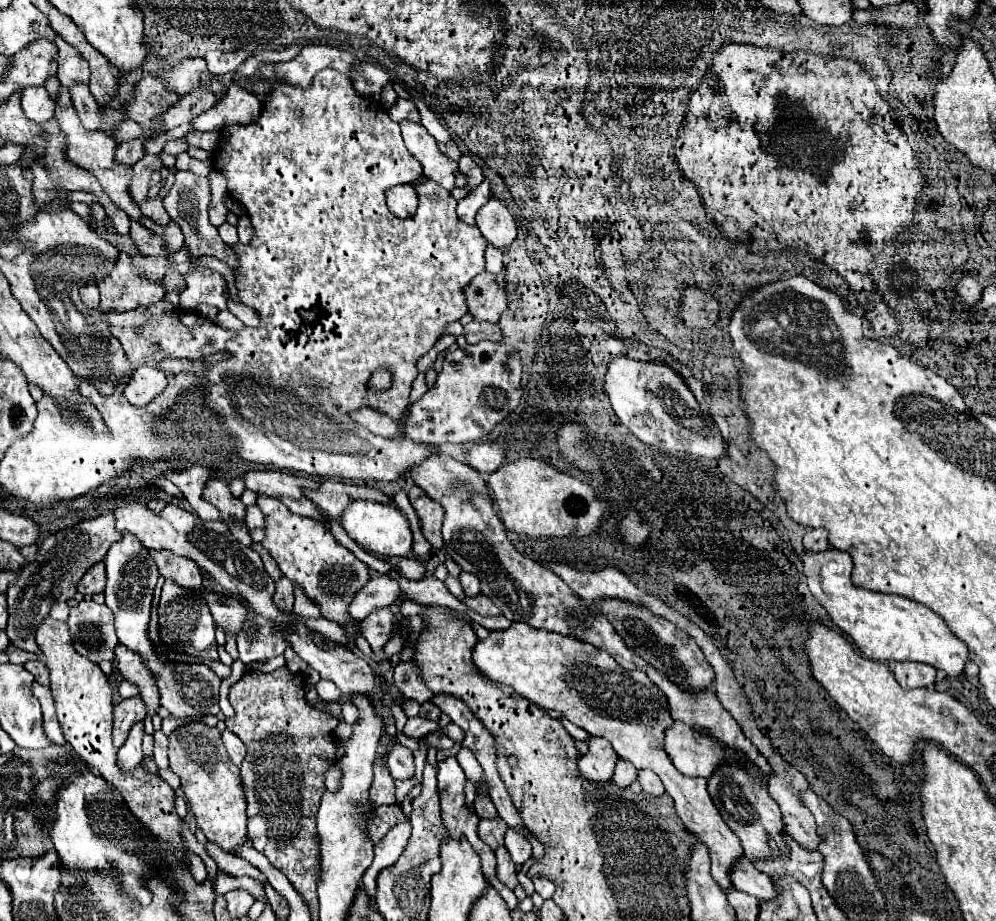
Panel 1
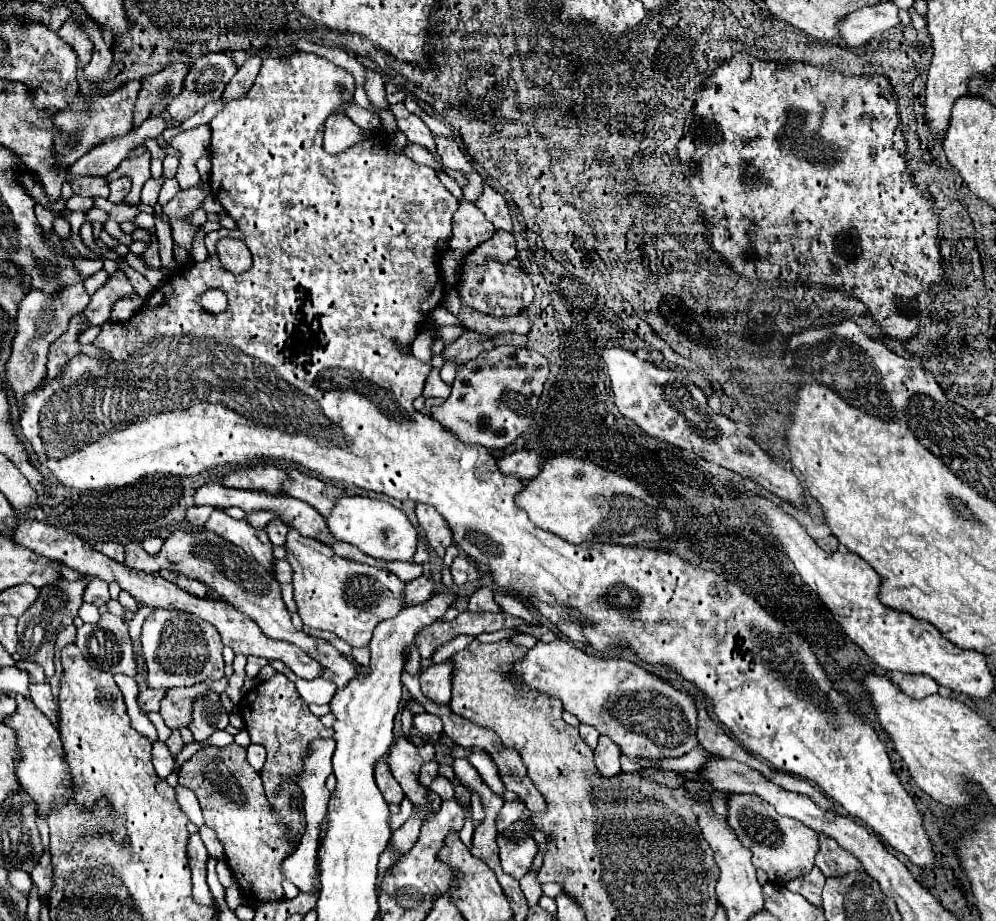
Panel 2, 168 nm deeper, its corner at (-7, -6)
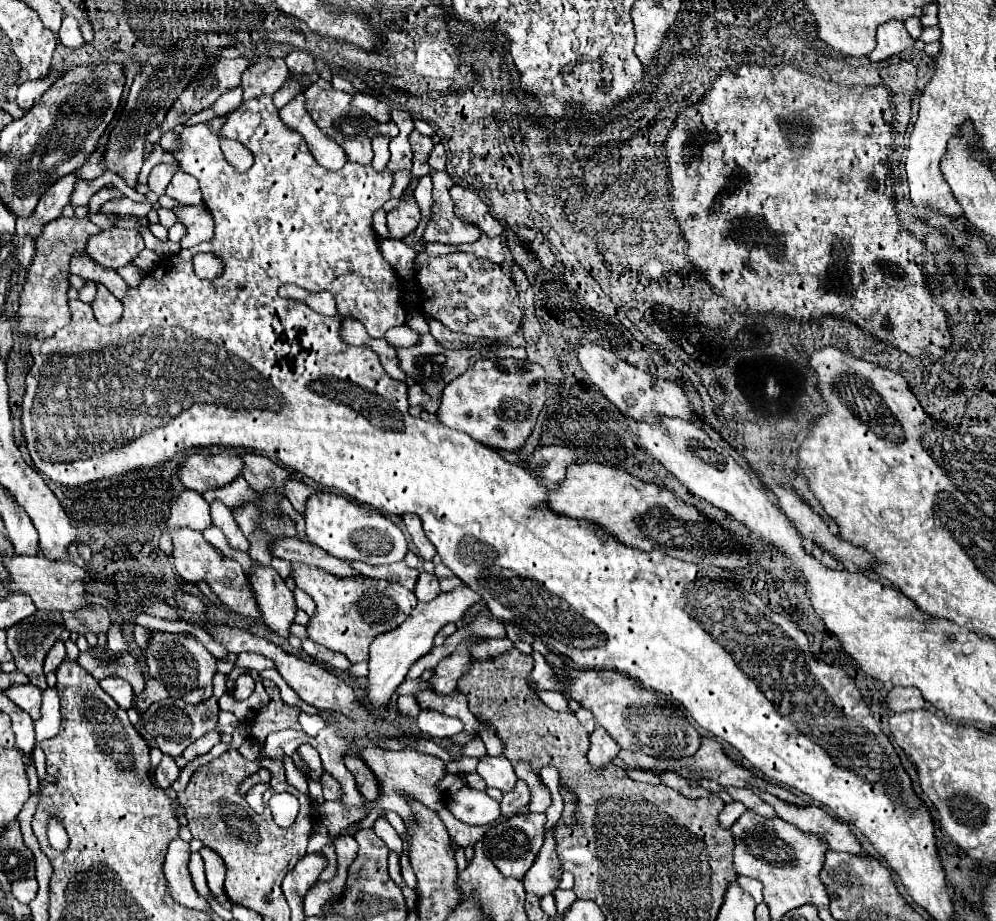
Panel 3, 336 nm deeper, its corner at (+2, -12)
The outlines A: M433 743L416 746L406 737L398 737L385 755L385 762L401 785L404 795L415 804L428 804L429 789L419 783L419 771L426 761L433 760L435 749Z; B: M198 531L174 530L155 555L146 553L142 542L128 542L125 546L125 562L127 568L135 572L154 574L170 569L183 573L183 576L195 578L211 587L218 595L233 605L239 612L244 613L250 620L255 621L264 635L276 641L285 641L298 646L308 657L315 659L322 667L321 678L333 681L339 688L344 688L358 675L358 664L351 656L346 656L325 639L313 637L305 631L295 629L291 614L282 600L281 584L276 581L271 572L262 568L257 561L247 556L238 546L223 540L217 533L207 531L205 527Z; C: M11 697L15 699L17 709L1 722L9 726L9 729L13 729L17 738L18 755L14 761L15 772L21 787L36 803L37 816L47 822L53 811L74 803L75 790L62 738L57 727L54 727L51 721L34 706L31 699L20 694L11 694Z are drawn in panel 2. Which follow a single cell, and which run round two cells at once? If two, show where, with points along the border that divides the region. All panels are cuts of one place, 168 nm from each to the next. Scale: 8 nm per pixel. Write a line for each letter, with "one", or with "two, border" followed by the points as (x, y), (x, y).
A: one
B: one
C: one

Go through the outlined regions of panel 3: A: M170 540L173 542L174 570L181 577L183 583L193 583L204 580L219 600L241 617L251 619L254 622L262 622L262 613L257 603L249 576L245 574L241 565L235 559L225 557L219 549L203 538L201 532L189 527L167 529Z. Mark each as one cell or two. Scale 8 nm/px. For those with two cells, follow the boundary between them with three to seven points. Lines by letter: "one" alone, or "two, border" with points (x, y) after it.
A: one

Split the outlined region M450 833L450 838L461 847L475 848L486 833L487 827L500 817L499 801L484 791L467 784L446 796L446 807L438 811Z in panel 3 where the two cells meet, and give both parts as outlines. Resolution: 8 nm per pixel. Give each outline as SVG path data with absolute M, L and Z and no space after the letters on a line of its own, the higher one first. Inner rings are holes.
M467 784L446 796L446 808L458 822L476 826L489 827L502 814L499 801Z
M446 807L440 809L438 814L445 827L447 827L450 838L465 849L467 849L467 847L475 848L475 844L480 842L486 833L486 826L468 825L458 822L458 819L456 819Z

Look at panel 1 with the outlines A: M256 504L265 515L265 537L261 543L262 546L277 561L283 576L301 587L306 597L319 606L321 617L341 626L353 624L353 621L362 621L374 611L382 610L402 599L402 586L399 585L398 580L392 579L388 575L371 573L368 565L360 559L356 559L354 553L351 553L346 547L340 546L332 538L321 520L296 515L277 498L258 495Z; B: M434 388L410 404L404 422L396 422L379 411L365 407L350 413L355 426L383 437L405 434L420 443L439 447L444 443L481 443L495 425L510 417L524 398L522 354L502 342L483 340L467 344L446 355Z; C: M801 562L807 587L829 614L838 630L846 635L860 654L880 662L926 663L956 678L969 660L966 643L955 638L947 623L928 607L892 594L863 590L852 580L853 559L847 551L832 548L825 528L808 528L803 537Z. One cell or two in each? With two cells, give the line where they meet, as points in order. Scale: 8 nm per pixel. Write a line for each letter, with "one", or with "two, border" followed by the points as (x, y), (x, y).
A: two, border (371, 573), (366, 585), (353, 596), (347, 608), (349, 616), (353, 620)
B: one
C: two, border (831, 548), (815, 551), (804, 550)

